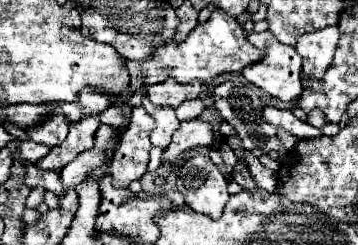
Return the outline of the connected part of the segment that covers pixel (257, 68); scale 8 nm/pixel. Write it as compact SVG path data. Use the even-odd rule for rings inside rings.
M271 31L249 33L247 39L251 39L251 43L265 53L265 57L259 63L253 63L253 65L245 67L243 69L243 77L249 83L261 87L267 95L277 97L281 101L295 101L295 99L299 99L301 93L303 93L303 85L301 85L301 57L297 55L295 47L279 43Z

